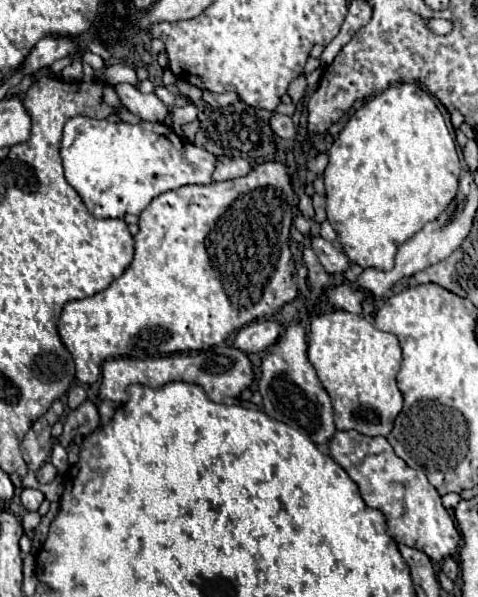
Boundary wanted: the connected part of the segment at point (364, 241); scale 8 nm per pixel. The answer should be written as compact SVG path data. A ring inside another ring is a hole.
M401 82L369 98L365 106L349 118L347 126L333 142L329 164L323 173L327 220L337 232L337 240L349 260L361 268L393 268L397 246L417 234L451 204L457 194L461 167L455 140L429 92L421 90L417 84Z

